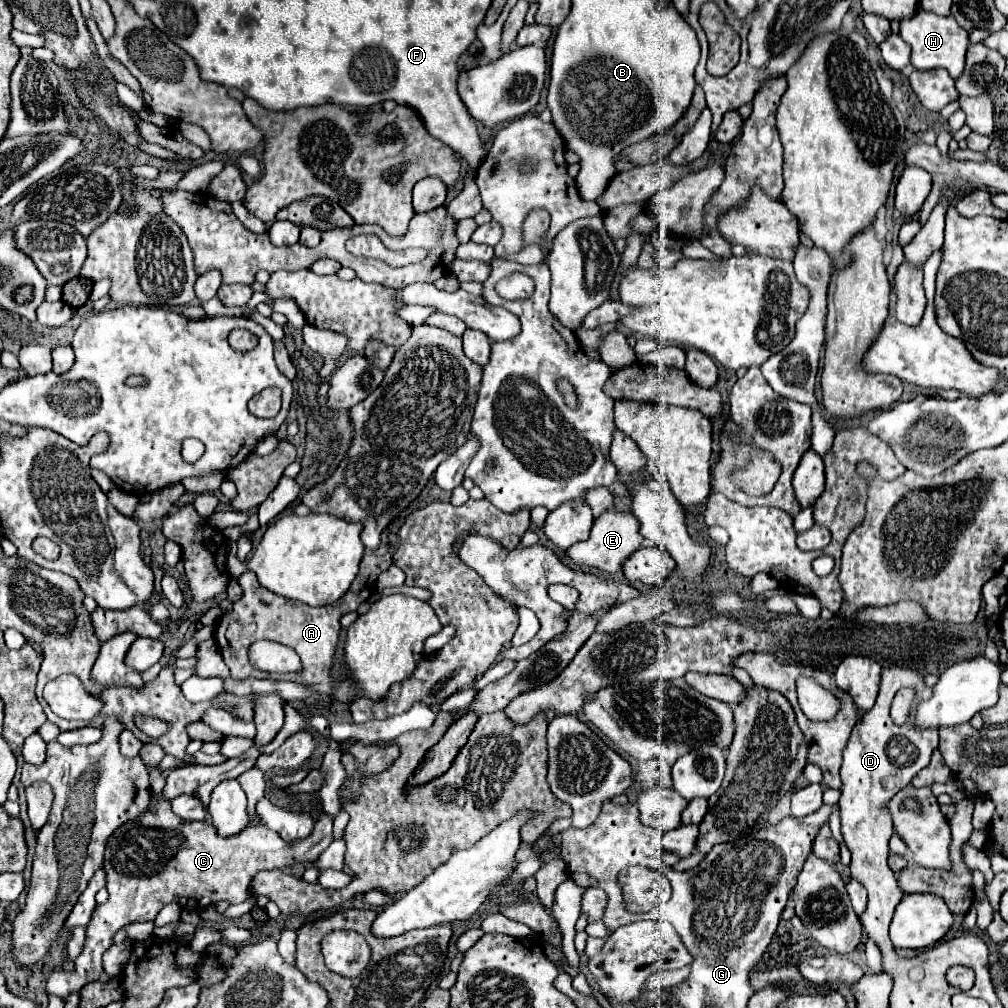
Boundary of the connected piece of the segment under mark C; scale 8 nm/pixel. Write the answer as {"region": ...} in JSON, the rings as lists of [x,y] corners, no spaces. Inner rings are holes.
{"region":[[[146,744],[138,756],[148,768],[150,790],[156,798],[156,804],[138,818],[122,824],[122,828],[116,828],[106,842],[104,872],[110,898],[106,904],[98,904],[92,914],[92,922],[86,928],[84,950],[74,960],[76,970],[54,970],[50,974],[52,980],[48,978],[46,982],[48,994],[64,998],[72,992],[78,992],[84,984],[104,978],[102,952],[112,946],[112,938],[122,926],[130,922],[150,922],[170,902],[178,902],[180,908],[190,908],[194,904],[194,910],[212,906],[218,900],[240,904],[246,900],[248,884],[256,872],[284,868],[298,862],[314,862],[334,840],[332,816],[320,816],[310,838],[298,842],[284,842],[274,830],[262,824],[244,828],[240,836],[218,836],[212,822],[182,820],[172,812],[170,802],[162,796],[164,772],[158,768],[164,758],[162,748],[158,748],[158,744]]]}

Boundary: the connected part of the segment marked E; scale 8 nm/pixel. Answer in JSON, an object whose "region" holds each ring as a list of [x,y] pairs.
{"region":[[[610,510],[602,514],[600,518],[594,520],[590,538],[586,542],[574,544],[566,554],[572,564],[576,566],[588,566],[588,568],[598,568],[602,572],[618,572],[624,566],[624,560],[628,560],[640,546],[642,546],[642,536],[638,534],[638,520],[634,518],[632,512],[618,512]]]}

